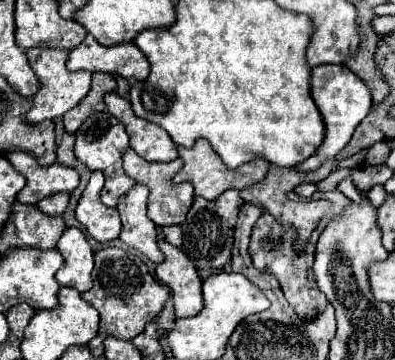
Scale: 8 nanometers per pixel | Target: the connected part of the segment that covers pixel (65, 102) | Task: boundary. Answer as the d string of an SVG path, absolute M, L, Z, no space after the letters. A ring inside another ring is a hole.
M30 48L26 50L28 62L40 82L38 92L32 98L32 108L28 110L28 120L30 122L42 122L42 120L54 120L58 116L62 116L64 112L68 112L70 108L74 108L90 90L90 78L92 74L86 70L80 72L70 72L66 68L66 58L68 58L68 50L52 50L52 48Z

